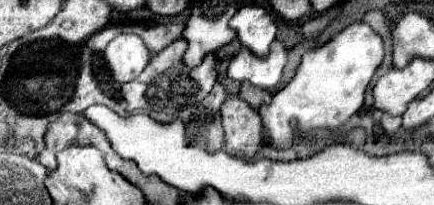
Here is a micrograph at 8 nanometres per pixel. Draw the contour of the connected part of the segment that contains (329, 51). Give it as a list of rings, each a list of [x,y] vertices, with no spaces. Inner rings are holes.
[[[353,23],[349,27],[345,27],[343,31],[339,31],[337,35],[333,35],[325,45],[321,45],[319,49],[307,51],[293,75],[293,79],[273,95],[269,105],[261,105],[259,107],[259,115],[263,119],[263,127],[267,129],[267,135],[271,139],[271,143],[275,147],[291,147],[295,143],[299,143],[295,139],[295,133],[291,127],[297,127],[301,133],[309,131],[309,129],[319,129],[319,127],[327,127],[327,129],[337,129],[341,125],[347,123],[347,119],[351,115],[355,115],[361,107],[363,107],[363,97],[365,97],[365,89],[375,73],[375,69],[379,67],[383,59],[383,39],[367,25],[367,23]]]

